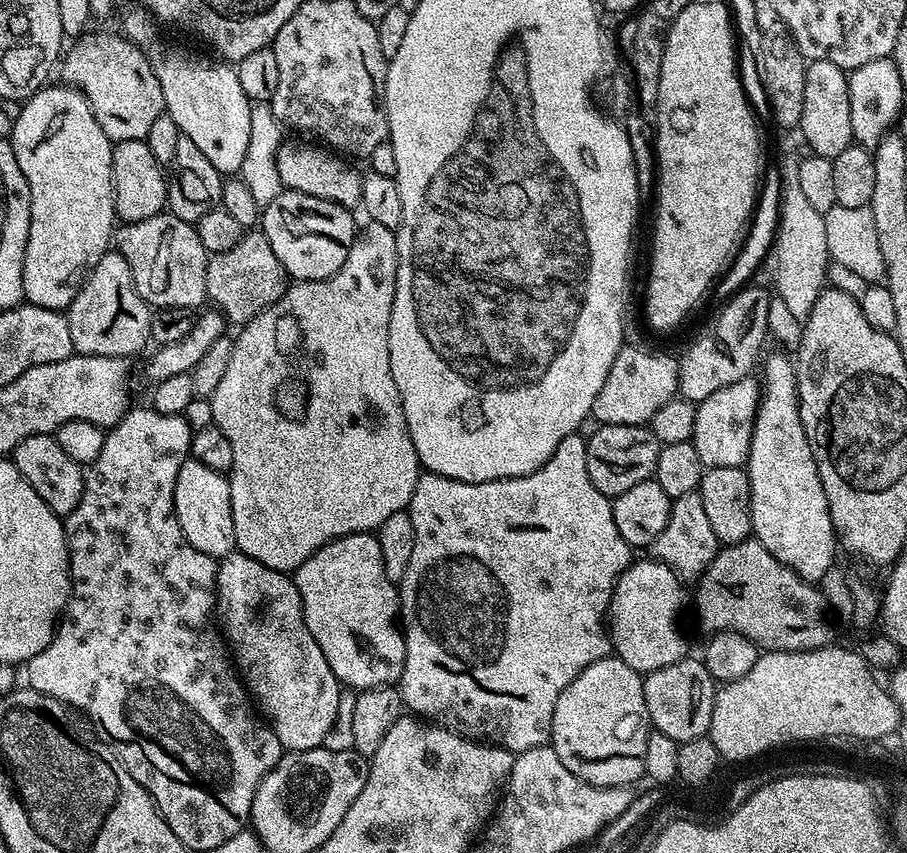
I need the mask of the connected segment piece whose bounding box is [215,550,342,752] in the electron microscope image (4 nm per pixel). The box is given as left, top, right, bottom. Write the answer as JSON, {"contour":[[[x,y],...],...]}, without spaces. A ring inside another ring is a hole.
{"contour":[[[238,550],[233,551],[218,564],[215,611],[218,613],[227,647],[234,657],[235,667],[247,691],[254,697],[259,711],[266,717],[272,733],[278,738],[281,749],[305,752],[321,747],[330,726],[334,726],[342,685],[330,670],[330,662],[326,662],[322,646],[314,642],[314,634],[310,634],[306,626],[304,607],[296,589],[295,579],[278,570],[270,570],[270,566],[262,566],[262,562],[244,556]]]}

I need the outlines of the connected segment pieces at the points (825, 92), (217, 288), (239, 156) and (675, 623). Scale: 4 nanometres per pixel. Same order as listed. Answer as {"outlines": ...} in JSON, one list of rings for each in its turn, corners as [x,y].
{"outlines":[[[[814,60],[809,63],[806,70],[806,99],[802,102],[802,118],[800,119],[799,135],[804,135],[804,140],[809,144],[811,151],[817,156],[834,157],[842,154],[842,150],[846,150],[854,143],[852,139],[852,127],[850,126],[850,90],[848,89],[848,72],[843,68],[834,66],[834,62],[826,62],[825,60]]],[[[245,231],[238,246],[232,246],[225,252],[213,252],[209,255],[206,266],[206,290],[211,307],[224,315],[229,325],[243,326],[262,310],[274,306],[287,290],[290,277],[287,270],[278,262],[278,254],[274,254],[270,242],[263,231]]],[[[133,6],[124,16],[123,35],[133,44],[146,50],[146,55],[158,82],[162,86],[164,110],[178,126],[180,135],[190,138],[206,158],[210,158],[210,166],[214,166],[222,174],[239,173],[242,162],[246,158],[246,146],[250,146],[250,114],[253,101],[242,94],[242,86],[238,86],[238,74],[231,63],[216,60],[199,60],[196,56],[179,56],[176,52],[167,52],[162,45],[156,44],[154,21],[143,8]]],[[[655,558],[647,559],[637,559],[629,564],[626,571],[616,579],[610,605],[611,647],[618,659],[641,674],[662,670],[662,666],[670,666],[670,662],[685,659],[687,652],[684,651],[688,648],[687,642],[684,641],[684,632],[680,629],[680,615],[684,612],[685,585],[676,577],[674,570],[670,570]]]]}

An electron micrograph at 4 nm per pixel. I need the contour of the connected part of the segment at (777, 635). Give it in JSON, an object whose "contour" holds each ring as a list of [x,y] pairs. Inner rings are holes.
{"contour":[[[755,538],[723,545],[714,562],[700,575],[695,588],[696,616],[701,630],[707,634],[744,632],[748,612],[772,612],[771,651],[809,652],[833,643],[833,617],[823,591],[813,581],[803,580],[794,570],[778,562]]]}

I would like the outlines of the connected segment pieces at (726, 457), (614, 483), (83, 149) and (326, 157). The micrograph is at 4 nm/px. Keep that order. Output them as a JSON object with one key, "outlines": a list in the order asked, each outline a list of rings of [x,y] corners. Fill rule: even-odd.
{"outlines":[[[[749,378],[722,386],[722,390],[714,390],[710,398],[696,404],[691,441],[705,469],[738,468],[747,461],[762,391],[761,385],[754,380]]],[[[601,424],[598,434],[587,437],[587,441],[586,470],[590,474],[590,482],[594,482],[594,486],[598,486],[604,496],[614,498],[618,494],[626,494],[630,486],[638,486],[638,482],[653,479],[662,445],[652,433],[651,427],[638,424]]],[[[45,86],[41,88],[39,92],[35,92],[33,96],[30,96],[27,100],[23,101],[24,109],[22,110],[22,114],[18,114],[18,118],[12,121],[10,143],[12,145],[12,152],[16,155],[18,166],[22,170],[22,174],[28,183],[30,198],[32,199],[30,230],[28,231],[28,241],[26,242],[26,250],[24,251],[24,269],[22,270],[24,300],[34,307],[42,307],[48,311],[63,313],[74,302],[76,290],[83,284],[84,277],[87,276],[88,273],[91,272],[93,266],[109,252],[110,245],[114,240],[114,229],[117,227],[118,217],[116,214],[114,194],[112,193],[113,141],[108,139],[108,135],[104,133],[102,126],[98,126],[98,122],[92,113],[91,104],[89,104],[87,98],[85,98],[79,90],[67,86],[59,86],[60,88],[52,87],[53,86]]],[[[285,139],[278,150],[278,172],[281,185],[285,189],[310,194],[314,198],[326,198],[330,202],[340,204],[352,210],[357,207],[362,198],[362,182],[364,181],[361,169],[351,168],[345,157],[321,146],[316,142],[299,144],[296,140]]]]}

